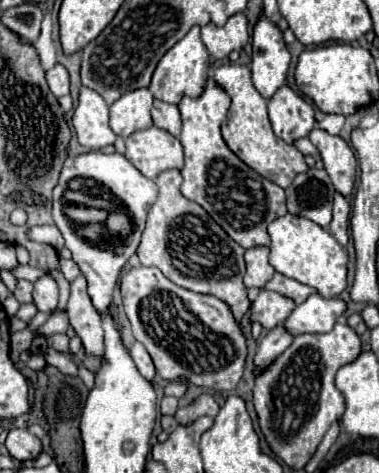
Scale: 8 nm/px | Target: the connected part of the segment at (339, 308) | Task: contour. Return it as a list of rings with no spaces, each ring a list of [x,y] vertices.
[[[311,294],[303,304],[299,304],[283,328],[293,336],[299,334],[325,334],[331,332],[339,316],[345,312],[345,302],[339,298],[323,298],[321,294]]]

